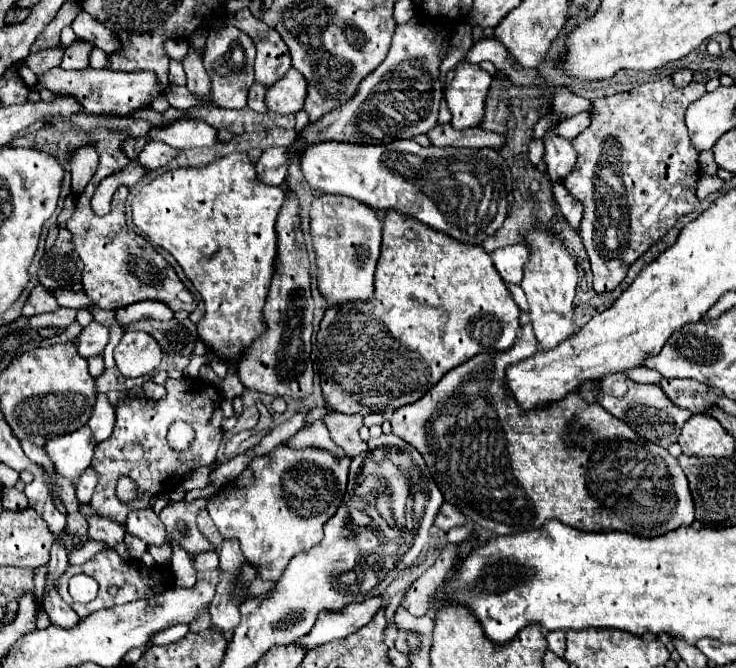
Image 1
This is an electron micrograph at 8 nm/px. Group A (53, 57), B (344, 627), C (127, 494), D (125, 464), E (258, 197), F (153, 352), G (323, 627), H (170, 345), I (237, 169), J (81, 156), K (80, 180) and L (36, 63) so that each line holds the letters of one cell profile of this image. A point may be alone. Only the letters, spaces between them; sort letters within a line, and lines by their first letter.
A L
B G
C
D
E I
F
H
J K

